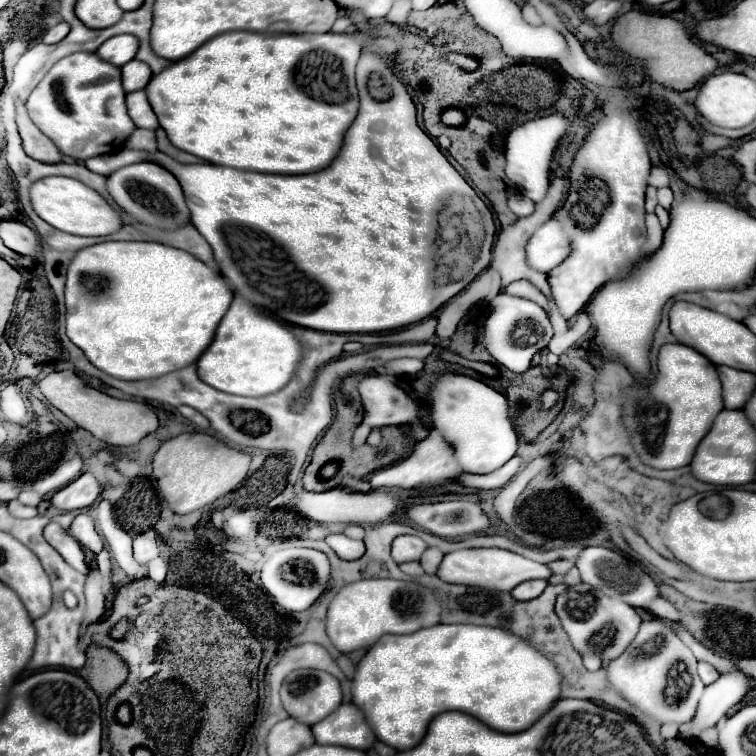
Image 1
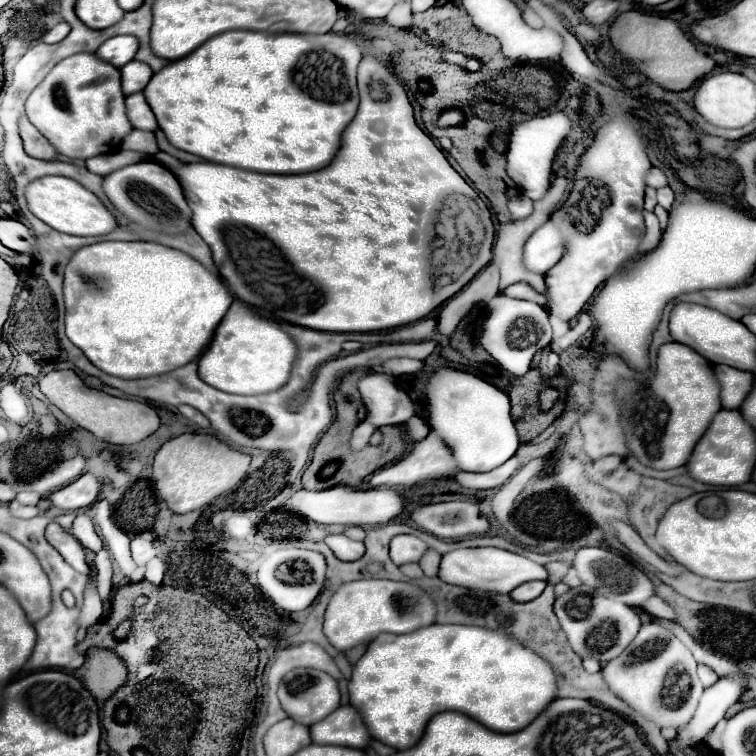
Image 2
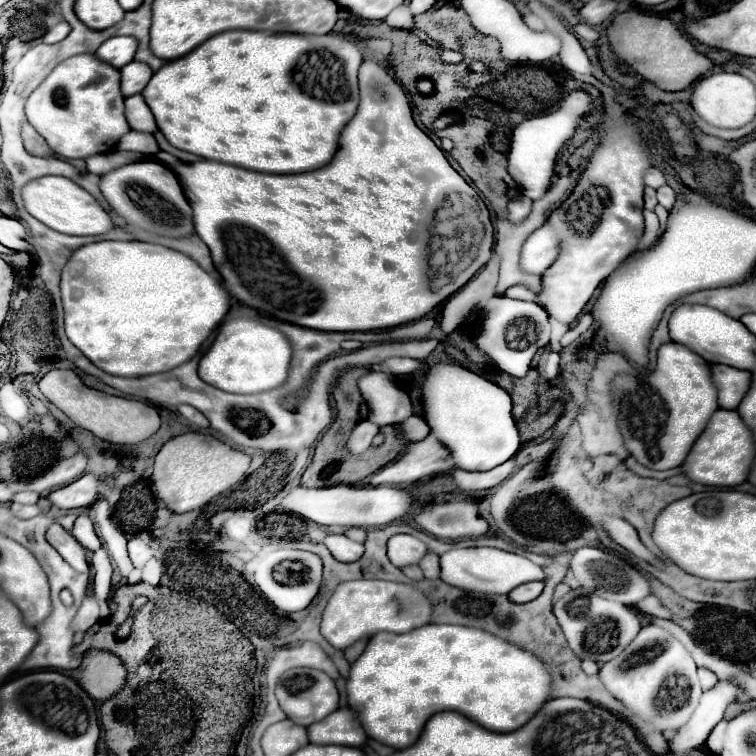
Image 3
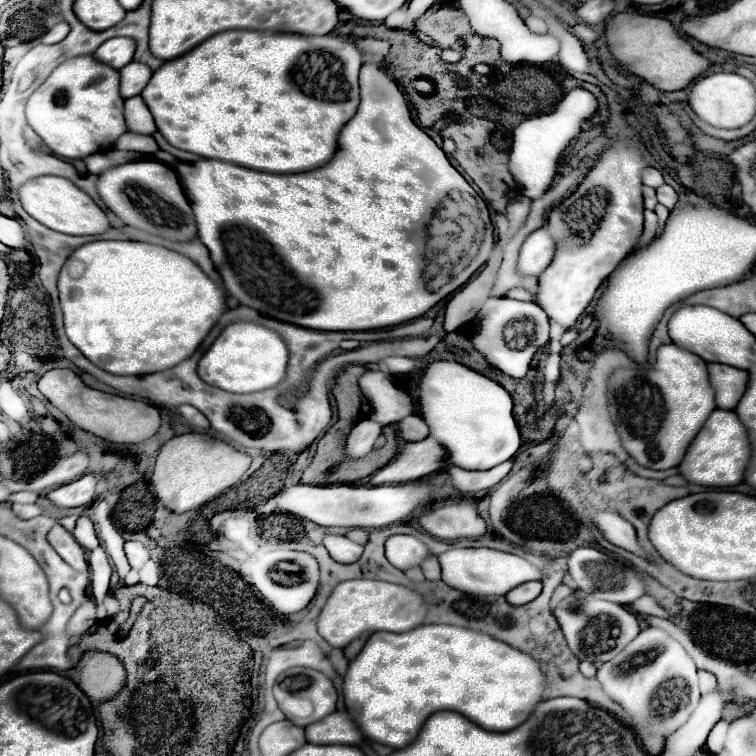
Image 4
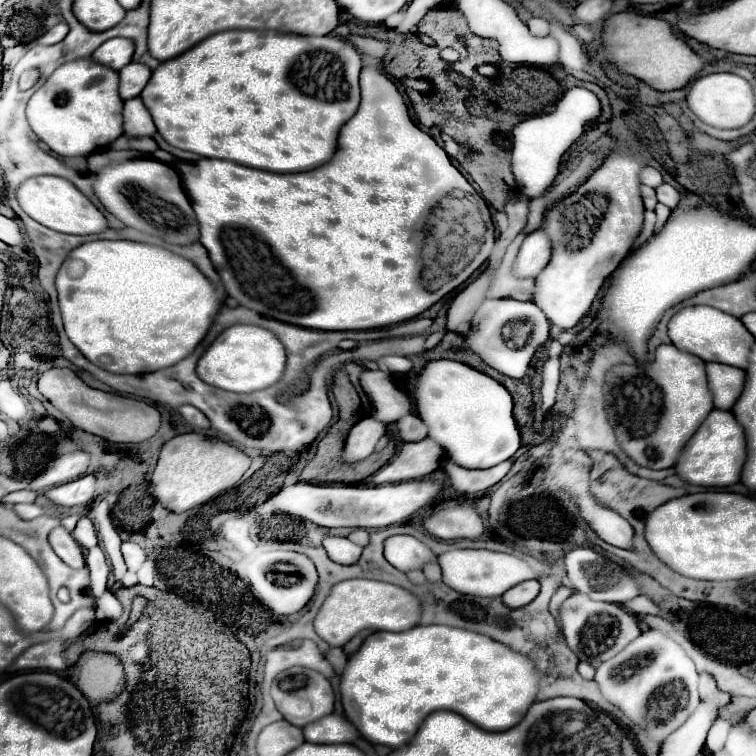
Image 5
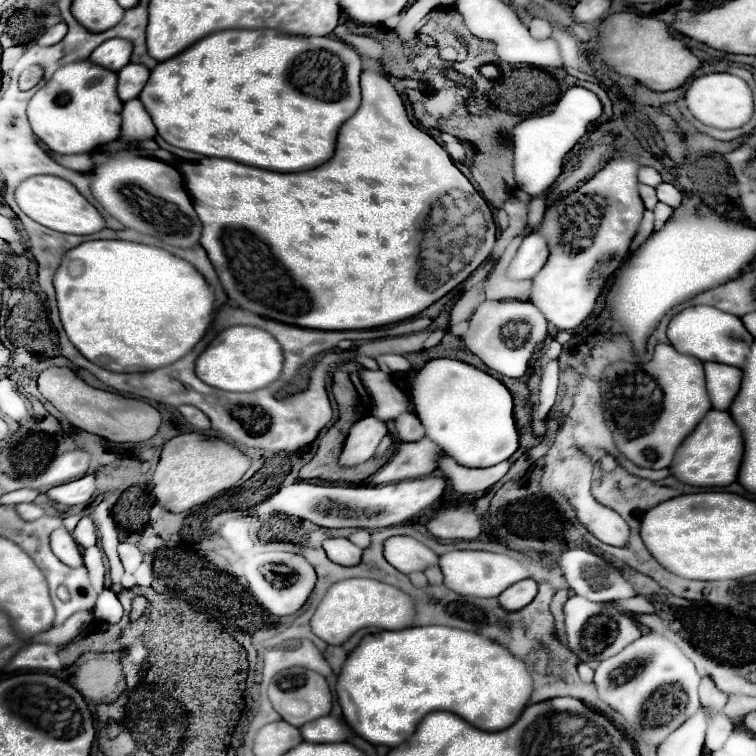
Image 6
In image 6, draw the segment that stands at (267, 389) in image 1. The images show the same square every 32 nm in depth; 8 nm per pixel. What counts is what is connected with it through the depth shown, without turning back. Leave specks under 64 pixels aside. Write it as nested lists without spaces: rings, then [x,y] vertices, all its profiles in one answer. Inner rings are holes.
[[[230,326],[222,330],[196,358],[196,376],[220,390],[254,392],[270,386],[282,372],[282,350],[272,334],[254,326]]]

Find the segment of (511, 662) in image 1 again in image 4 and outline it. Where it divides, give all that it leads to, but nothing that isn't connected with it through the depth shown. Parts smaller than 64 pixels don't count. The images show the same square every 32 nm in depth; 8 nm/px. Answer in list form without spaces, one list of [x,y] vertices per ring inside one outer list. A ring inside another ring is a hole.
[[[418,626],[402,634],[372,634],[360,654],[348,664],[342,692],[348,714],[358,724],[362,734],[368,736],[368,740],[392,748],[404,748],[416,738],[420,724],[424,724],[424,720],[438,710],[460,712],[480,728],[492,732],[506,732],[516,728],[542,700],[540,696],[544,692],[544,674],[532,656],[520,650],[512,650],[508,644],[484,632],[460,626]]]

